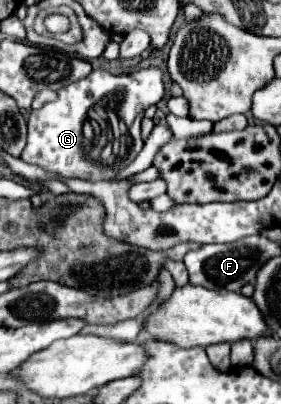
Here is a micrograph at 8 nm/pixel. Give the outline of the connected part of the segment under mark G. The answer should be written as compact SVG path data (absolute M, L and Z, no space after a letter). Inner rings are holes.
M146 68L136 70L125 75L114 75L106 70L94 70L90 76L68 84L58 92L58 100L44 104L38 110L30 112L28 118L28 144L22 152L22 160L44 168L50 174L56 174L60 178L82 178L88 182L98 180L114 180L120 170L124 170L142 150L142 138L140 138L140 122L144 118L144 110L164 98L166 86L162 80L160 68ZM114 116L122 116L126 128L120 130L120 124L114 124Z

